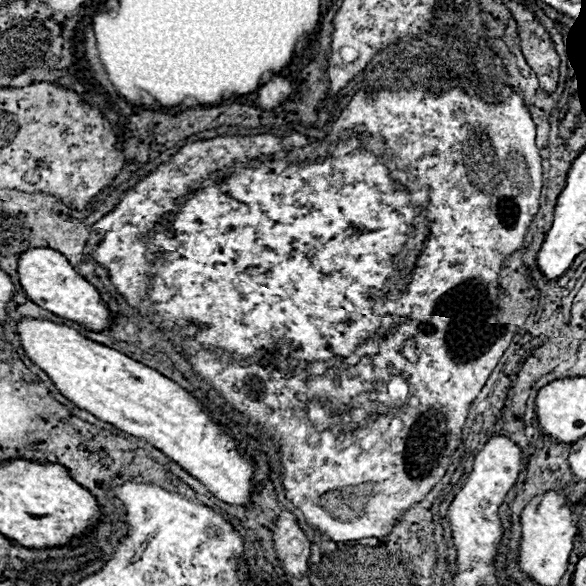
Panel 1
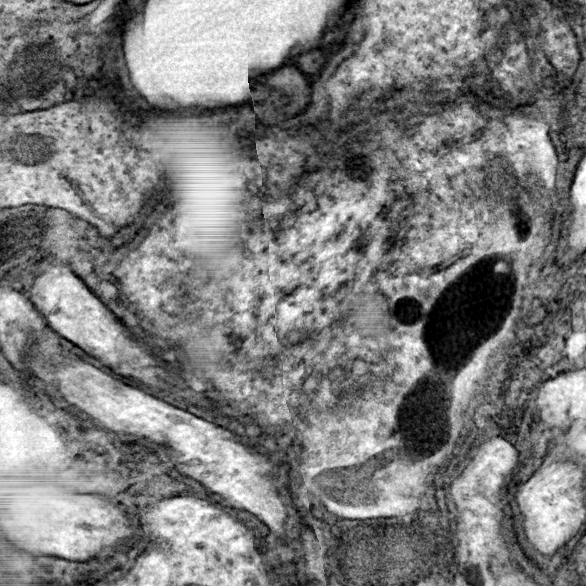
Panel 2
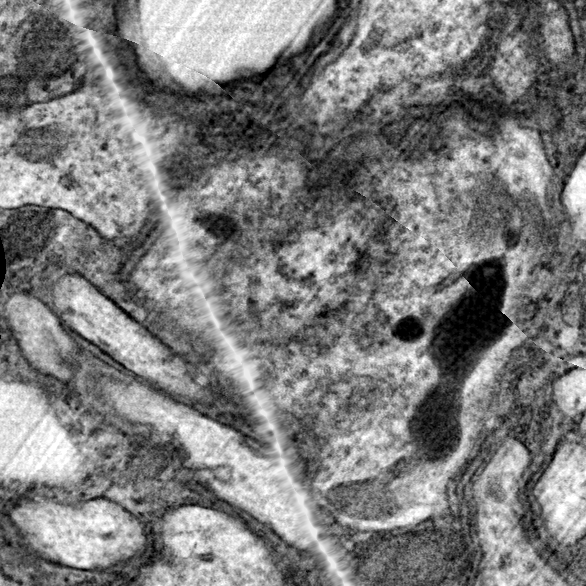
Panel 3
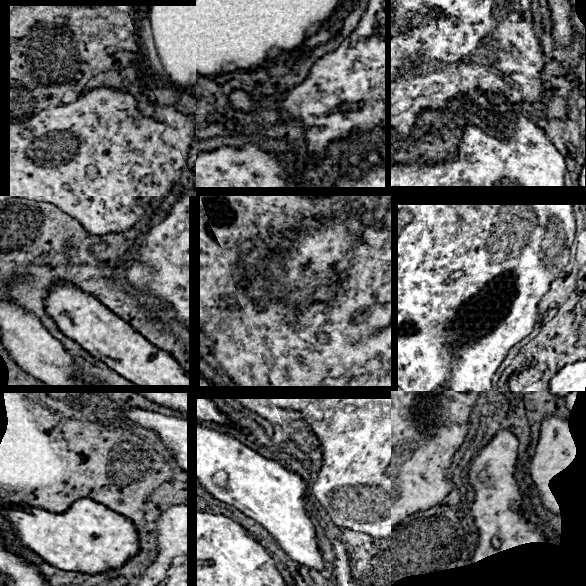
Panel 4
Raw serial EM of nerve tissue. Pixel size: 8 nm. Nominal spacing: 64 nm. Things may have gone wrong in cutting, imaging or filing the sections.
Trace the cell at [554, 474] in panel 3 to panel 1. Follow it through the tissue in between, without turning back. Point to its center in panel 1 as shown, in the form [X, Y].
[549, 527]

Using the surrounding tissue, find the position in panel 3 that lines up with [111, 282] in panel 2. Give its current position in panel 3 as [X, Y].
[117, 280]

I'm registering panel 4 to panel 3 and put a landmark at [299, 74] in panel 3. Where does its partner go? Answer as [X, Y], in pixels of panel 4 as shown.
[297, 64]

